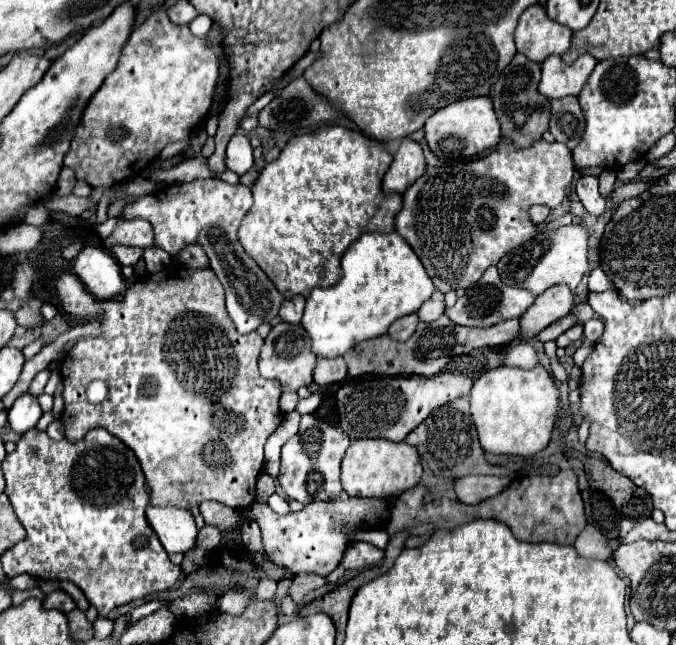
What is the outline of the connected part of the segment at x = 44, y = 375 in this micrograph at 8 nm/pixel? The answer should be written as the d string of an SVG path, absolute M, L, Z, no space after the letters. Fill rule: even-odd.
M42 370L42 372L32 380L28 394L32 394L32 396L40 396L40 394L44 392L44 386L46 386L46 382L48 382L48 376L50 376L50 370Z

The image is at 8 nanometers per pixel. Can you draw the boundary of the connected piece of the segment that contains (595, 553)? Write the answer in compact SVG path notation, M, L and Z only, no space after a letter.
M586 526L580 536L574 542L574 548L578 554L588 556L588 558L598 558L598 560L610 560L612 550L606 546L606 538L598 528Z

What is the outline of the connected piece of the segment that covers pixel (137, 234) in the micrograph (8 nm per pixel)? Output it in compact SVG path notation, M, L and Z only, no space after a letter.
M134 218L134 220L120 220L116 230L104 238L104 246L106 250L110 250L112 244L128 244L128 246L140 246L140 248L148 248L154 246L154 230L152 224Z

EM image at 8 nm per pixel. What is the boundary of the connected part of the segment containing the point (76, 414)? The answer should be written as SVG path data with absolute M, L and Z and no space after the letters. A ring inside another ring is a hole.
M170 264L166 270L135 284L127 285L125 279L124 282L126 286L120 292L123 298L118 302L92 300L92 296L84 292L80 280L72 274L62 274L58 278L56 288L64 310L88 322L96 320L102 326L102 334L80 338L72 350L58 360L64 396L64 412L60 420L66 438L76 442L92 428L104 428L122 440L142 466L152 504L190 508L204 500L216 500L230 508L246 508L256 498L256 476L264 466L264 444L282 422L278 406L282 394L280 382L266 380L258 372L258 356L264 344L262 336L258 332L246 336L236 332L224 306L224 288L210 268L188 270L180 264ZM220 356L232 360L230 370L236 374L216 388L212 386L210 372L216 372L216 358Z

